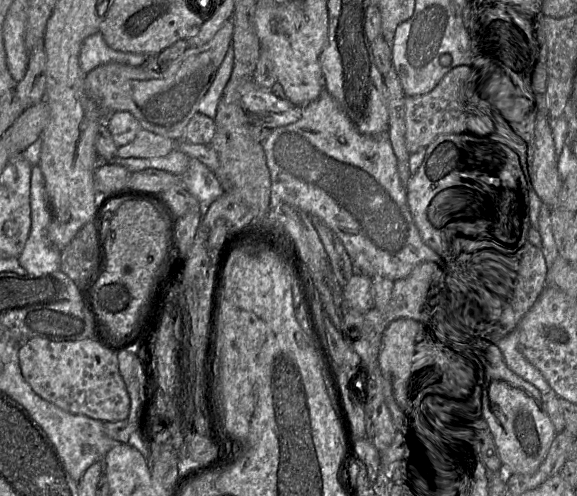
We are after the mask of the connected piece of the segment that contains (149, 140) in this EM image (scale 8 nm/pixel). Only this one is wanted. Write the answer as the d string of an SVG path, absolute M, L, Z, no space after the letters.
M141 129L135 139L118 148L119 158L158 158L165 157L176 148L175 140Z

